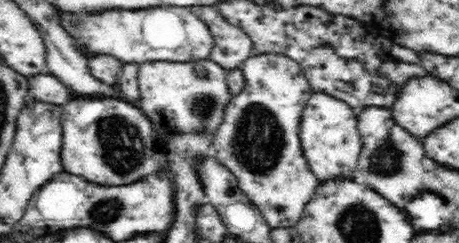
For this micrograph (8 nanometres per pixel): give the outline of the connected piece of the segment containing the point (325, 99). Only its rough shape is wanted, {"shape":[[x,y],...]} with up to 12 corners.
{"shape":[[313,93],[300,138],[320,179],[352,177],[363,144],[356,111]]}

